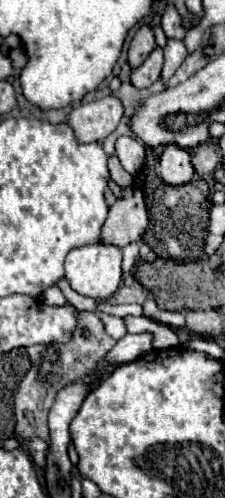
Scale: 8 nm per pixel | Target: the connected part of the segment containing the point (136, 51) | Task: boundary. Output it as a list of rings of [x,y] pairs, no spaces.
[[[142,26],[136,34],[134,34],[134,40],[128,48],[128,64],[132,68],[138,68],[146,58],[148,54],[156,48],[156,42],[154,42],[154,32],[150,26]]]

